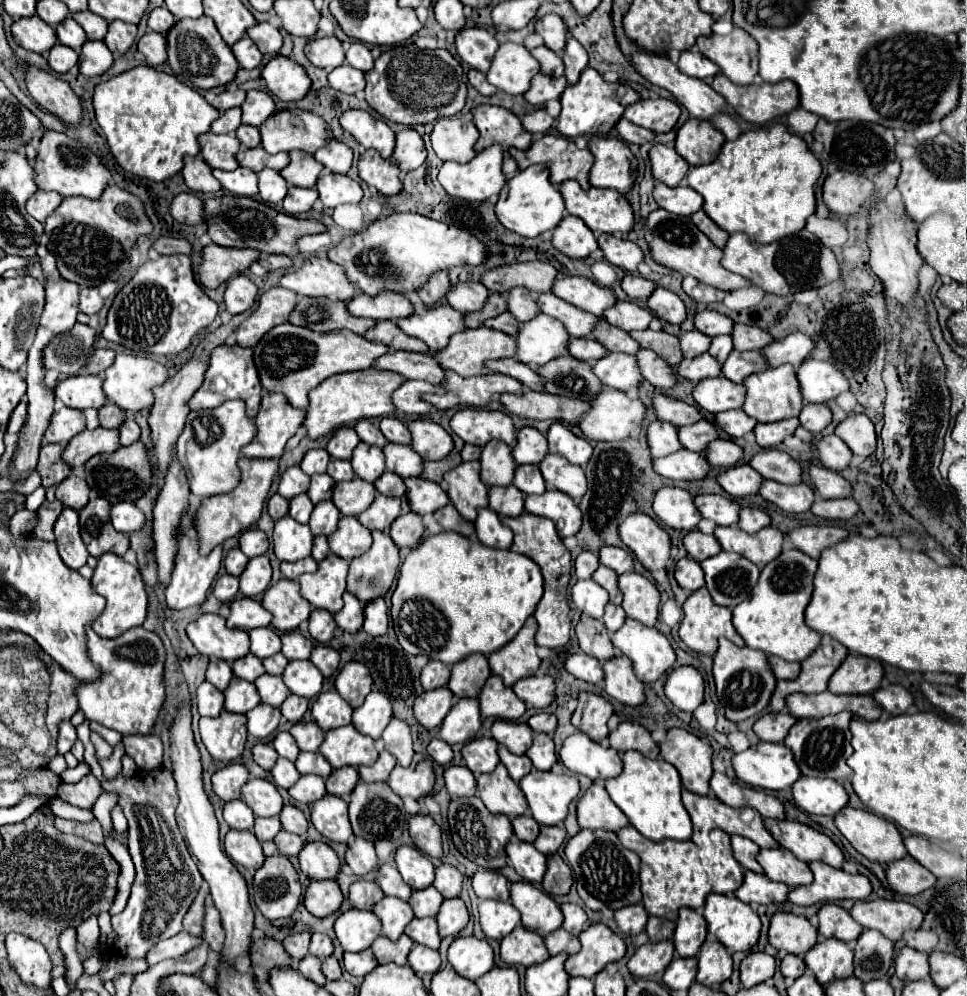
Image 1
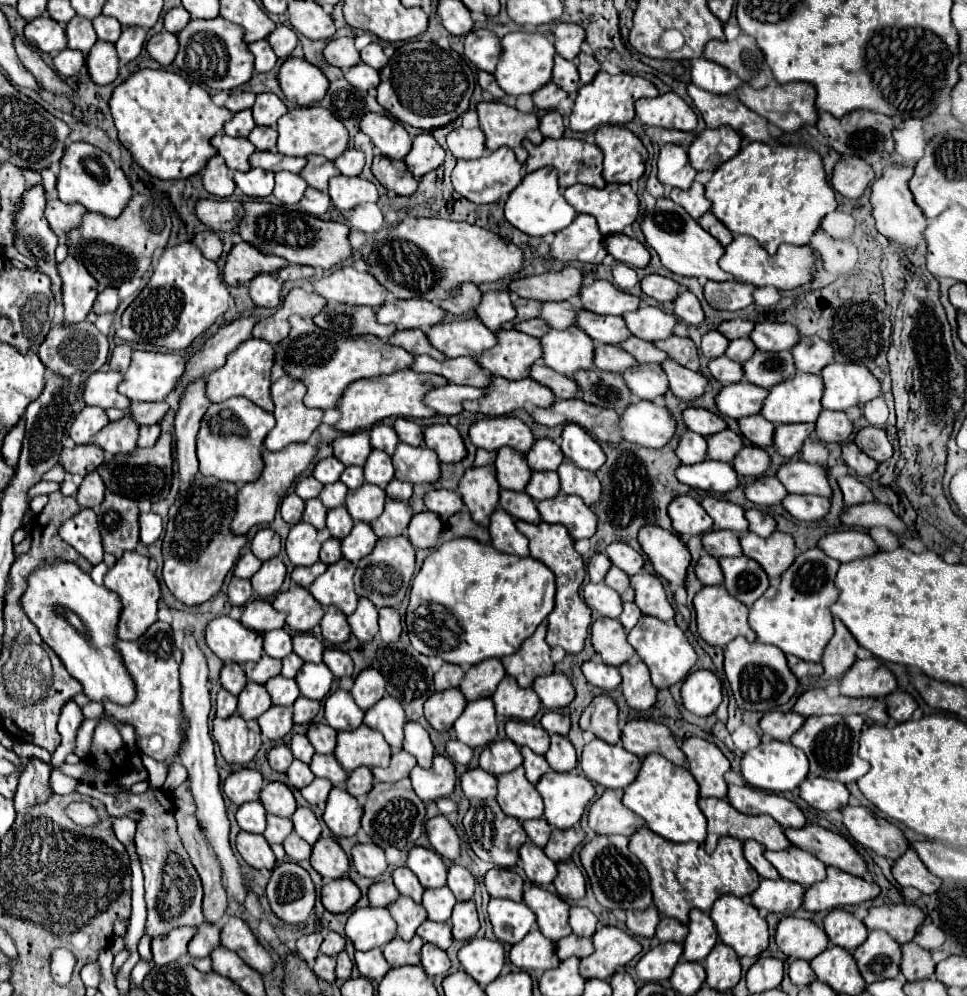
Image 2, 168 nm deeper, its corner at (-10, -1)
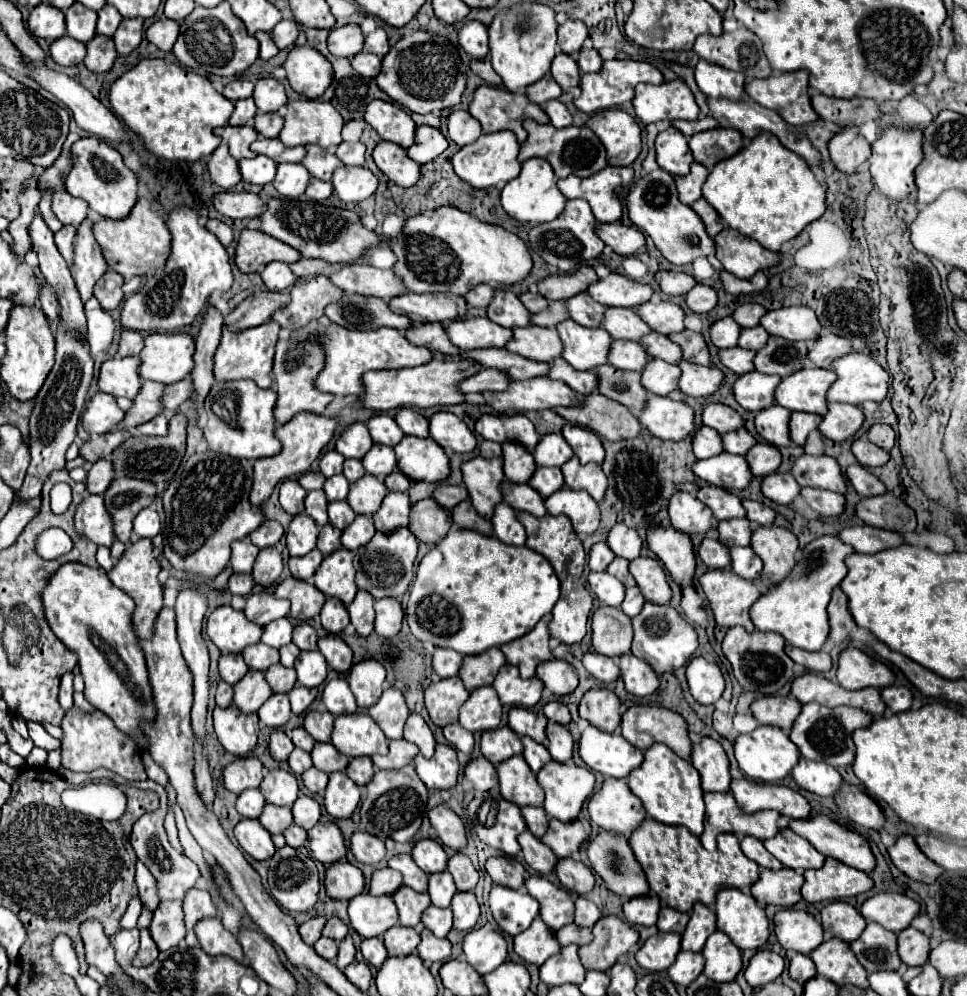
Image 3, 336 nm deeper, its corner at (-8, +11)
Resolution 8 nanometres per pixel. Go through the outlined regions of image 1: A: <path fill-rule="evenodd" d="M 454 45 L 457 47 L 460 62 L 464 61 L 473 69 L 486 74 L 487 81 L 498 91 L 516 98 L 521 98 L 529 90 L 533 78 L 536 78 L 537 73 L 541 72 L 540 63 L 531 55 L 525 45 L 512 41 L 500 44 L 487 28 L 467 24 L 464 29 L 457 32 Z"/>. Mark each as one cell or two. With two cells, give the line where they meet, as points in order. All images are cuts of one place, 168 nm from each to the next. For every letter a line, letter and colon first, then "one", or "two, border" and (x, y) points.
A: two, border (499, 43), (490, 61), (488, 71), (485, 73)

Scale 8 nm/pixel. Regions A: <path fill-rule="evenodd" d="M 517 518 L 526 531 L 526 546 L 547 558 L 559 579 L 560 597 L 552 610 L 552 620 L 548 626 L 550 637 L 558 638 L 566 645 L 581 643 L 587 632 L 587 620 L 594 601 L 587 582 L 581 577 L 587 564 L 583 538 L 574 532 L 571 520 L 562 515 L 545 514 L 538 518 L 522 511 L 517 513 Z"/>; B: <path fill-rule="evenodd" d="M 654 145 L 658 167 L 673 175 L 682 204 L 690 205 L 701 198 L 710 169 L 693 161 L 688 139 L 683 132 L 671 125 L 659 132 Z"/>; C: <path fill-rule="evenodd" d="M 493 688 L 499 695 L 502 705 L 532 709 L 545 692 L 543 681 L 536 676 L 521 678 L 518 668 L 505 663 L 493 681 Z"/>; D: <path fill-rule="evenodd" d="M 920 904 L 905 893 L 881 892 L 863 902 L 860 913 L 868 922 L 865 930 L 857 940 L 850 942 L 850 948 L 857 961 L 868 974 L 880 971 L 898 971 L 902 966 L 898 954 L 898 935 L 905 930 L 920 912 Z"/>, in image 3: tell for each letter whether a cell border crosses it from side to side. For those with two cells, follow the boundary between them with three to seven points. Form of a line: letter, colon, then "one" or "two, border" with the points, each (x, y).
A: one
B: two, border (692, 160), (687, 173), (674, 177)
C: one
D: two, border (868, 923), (875, 921), (897, 935)

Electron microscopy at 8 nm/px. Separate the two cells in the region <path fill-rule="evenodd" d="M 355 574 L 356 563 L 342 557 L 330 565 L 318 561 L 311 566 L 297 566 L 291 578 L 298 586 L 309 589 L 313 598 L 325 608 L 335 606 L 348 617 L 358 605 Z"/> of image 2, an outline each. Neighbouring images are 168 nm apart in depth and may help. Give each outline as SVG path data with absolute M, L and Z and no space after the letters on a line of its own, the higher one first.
M342 557L338 562L328 565L322 576L315 578L309 593L325 608L335 606L350 616L358 605L357 593L354 590L356 563Z
M320 561L315 562L311 566L297 566L293 569L291 578L298 586L303 586L303 588L308 589L315 578L322 576L327 571L327 568L328 565Z

